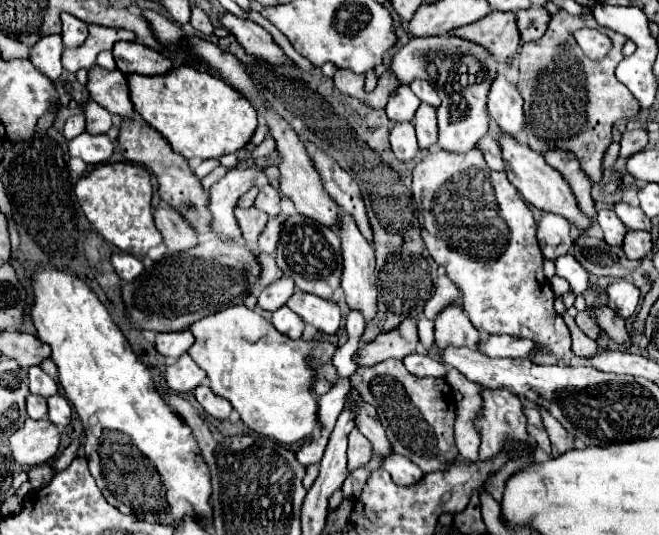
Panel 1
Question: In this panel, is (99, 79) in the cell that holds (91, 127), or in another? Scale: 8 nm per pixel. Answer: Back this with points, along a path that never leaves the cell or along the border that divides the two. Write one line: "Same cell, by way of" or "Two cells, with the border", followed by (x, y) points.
Two cells, with the border (91, 99), (92, 101), (95, 101), (98, 105), (104, 107), (105, 110), (108, 110), (113, 116)

